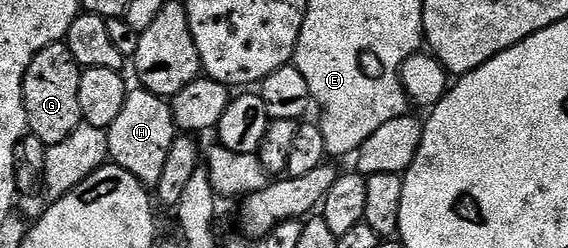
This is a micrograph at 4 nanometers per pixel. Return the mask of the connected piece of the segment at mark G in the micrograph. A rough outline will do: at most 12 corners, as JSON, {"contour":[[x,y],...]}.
{"contour":[[64,43],[27,67],[28,132],[47,147],[83,123],[81,64]]}

